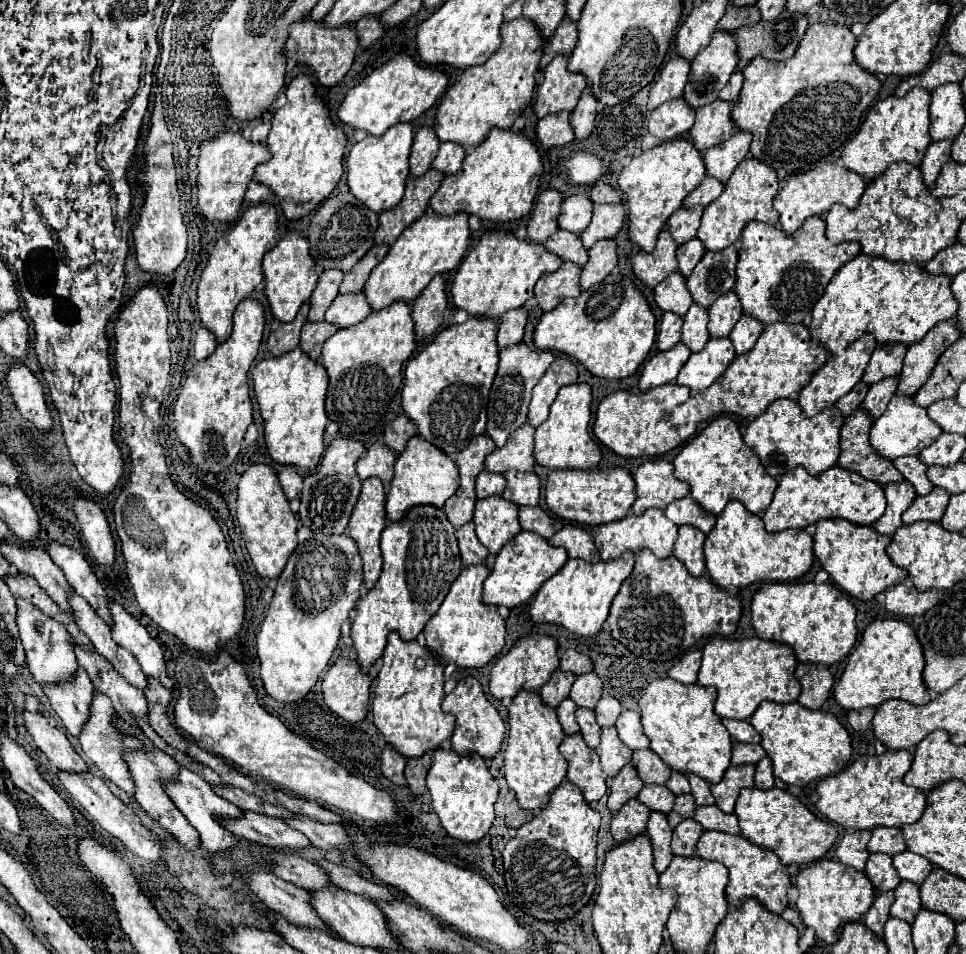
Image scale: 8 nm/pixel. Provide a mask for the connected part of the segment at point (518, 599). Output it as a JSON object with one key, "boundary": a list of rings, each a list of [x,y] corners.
{"boundary":[[[520,531],[512,541],[508,541],[502,547],[488,579],[484,581],[484,593],[482,593],[484,605],[496,605],[496,607],[504,605],[512,609],[526,603],[542,587],[544,581],[548,581],[564,567],[566,561],[568,561],[568,555],[564,549],[552,547],[546,539],[542,539],[536,533]]]}

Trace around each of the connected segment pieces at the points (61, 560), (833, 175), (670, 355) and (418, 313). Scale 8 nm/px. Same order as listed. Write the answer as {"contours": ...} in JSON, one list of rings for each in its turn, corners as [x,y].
{"contours":[[[[50,541],[46,549],[52,561],[64,571],[68,585],[90,603],[90,607],[98,613],[98,617],[102,617],[108,625],[112,625],[112,617],[108,613],[108,595],[100,585],[100,581],[96,579],[88,561],[78,551],[58,541]]],[[[820,165],[816,169],[790,177],[788,183],[778,191],[778,195],[774,199],[774,209],[780,213],[782,231],[786,235],[792,235],[794,231],[798,231],[804,225],[804,221],[808,217],[828,213],[834,203],[854,209],[864,193],[864,187],[866,187],[864,179],[856,177],[856,173],[850,173],[848,169],[844,169],[840,165],[824,165],[824,167]]],[[[678,343],[670,351],[656,353],[644,365],[640,381],[638,381],[638,389],[640,391],[650,391],[650,389],[660,387],[664,383],[672,383],[678,377],[682,365],[688,361],[688,357],[690,357],[690,349],[682,343]]],[[[436,275],[412,305],[412,321],[416,337],[422,339],[436,333],[444,323],[446,309],[448,309],[448,299],[446,299],[444,279],[442,275]]]]}

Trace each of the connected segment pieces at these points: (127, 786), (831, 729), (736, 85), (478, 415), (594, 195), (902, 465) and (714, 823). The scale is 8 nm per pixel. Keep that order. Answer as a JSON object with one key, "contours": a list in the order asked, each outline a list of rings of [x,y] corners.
{"contours":[[[[96,691],[96,701],[92,701],[92,717],[88,717],[88,721],[84,723],[84,729],[80,731],[78,741],[82,745],[82,751],[94,761],[94,765],[104,773],[104,777],[110,779],[112,783],[116,783],[120,789],[124,789],[132,797],[134,795],[134,783],[130,779],[130,771],[128,771],[128,767],[126,767],[126,763],[122,759],[120,749],[124,745],[128,745],[128,747],[142,747],[142,743],[136,737],[124,737],[112,725],[114,715],[116,715],[116,711],[112,707],[112,701],[108,701],[108,697],[104,697],[104,693]]],[[[760,703],[756,713],[748,719],[762,737],[762,747],[772,759],[774,777],[786,785],[804,787],[812,781],[820,781],[838,773],[850,761],[850,735],[838,723],[838,719],[824,711],[810,711],[798,703]]],[[[740,71],[732,73],[732,77],[730,77],[728,85],[720,91],[720,95],[718,95],[718,97],[720,97],[720,99],[724,99],[724,101],[728,101],[728,103],[734,103],[734,101],[738,99],[738,95],[740,95],[742,81],[744,81],[744,77],[742,77],[742,73],[740,73]]],[[[468,319],[462,325],[452,325],[436,335],[436,339],[416,357],[412,357],[404,369],[404,387],[402,387],[402,409],[408,419],[418,427],[418,435],[444,451],[448,457],[456,455],[468,447],[468,441],[476,435],[484,435],[486,427],[486,405],[488,391],[492,387],[496,369],[498,369],[498,345],[496,345],[498,323],[494,319]]],[[[596,183],[590,191],[590,201],[594,201],[594,203],[620,203],[622,197],[614,187],[604,185],[604,183]]],[[[910,455],[910,457],[898,457],[892,463],[904,475],[904,479],[914,485],[916,495],[928,495],[932,491],[932,483],[926,477],[926,469],[928,467],[918,457],[914,457],[914,455]]],[[[716,805],[696,807],[694,819],[696,819],[706,831],[724,831],[724,833],[732,833],[732,835],[738,835],[738,833],[740,833],[736,815],[726,815],[726,813],[722,813]]]]}

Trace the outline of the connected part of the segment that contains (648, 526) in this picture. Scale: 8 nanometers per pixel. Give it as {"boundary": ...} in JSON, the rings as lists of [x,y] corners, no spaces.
{"boundary":[[[652,507],[642,515],[630,513],[628,517],[620,519],[620,521],[596,527],[594,543],[596,543],[596,549],[598,549],[602,561],[612,561],[612,559],[620,557],[626,551],[636,553],[636,551],[642,551],[642,549],[650,549],[658,559],[666,559],[674,551],[676,537],[678,537],[678,527],[664,515],[664,511]]]}

